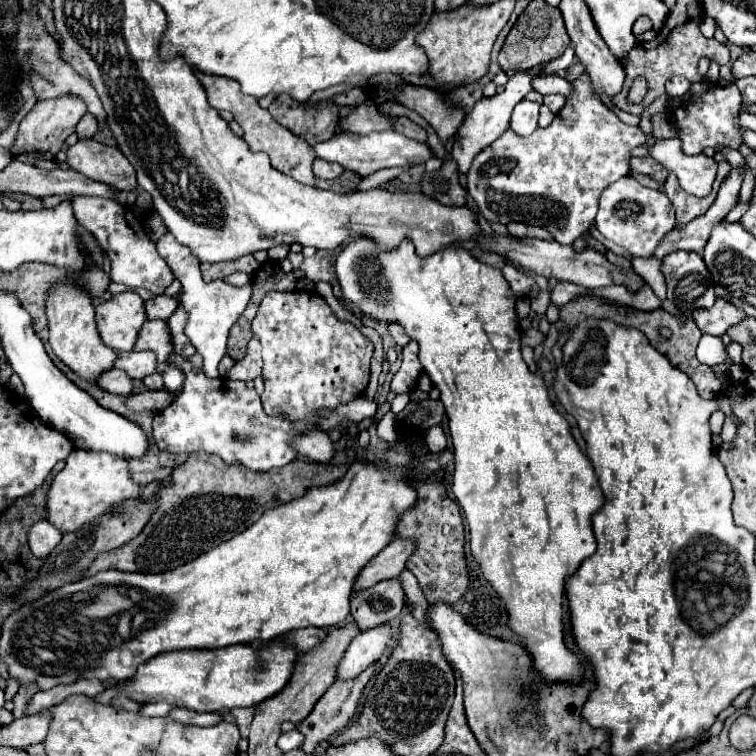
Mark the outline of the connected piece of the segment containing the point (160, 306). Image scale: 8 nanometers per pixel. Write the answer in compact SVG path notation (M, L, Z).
M156 295L146 301L146 315L148 315L148 319L168 319L170 315L174 315L178 305L180 303L174 297Z

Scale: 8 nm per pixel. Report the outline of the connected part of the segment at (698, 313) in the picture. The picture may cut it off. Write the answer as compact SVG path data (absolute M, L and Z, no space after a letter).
M716 299L714 307L710 309L696 309L694 311L694 321L702 333L708 335L724 335L730 327L738 325L742 319L746 319L746 313L732 305L730 301Z

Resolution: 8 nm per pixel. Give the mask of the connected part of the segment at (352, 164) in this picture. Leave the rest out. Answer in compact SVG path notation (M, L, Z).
M382 131L382 133L370 133L370 135L354 135L354 133L342 133L334 135L330 141L314 145L314 151L320 159L326 161L336 161L344 169L354 171L362 177L384 169L384 167L404 167L404 165L424 165L428 159L434 157L432 149L426 143L414 141L404 137L402 133L396 131Z

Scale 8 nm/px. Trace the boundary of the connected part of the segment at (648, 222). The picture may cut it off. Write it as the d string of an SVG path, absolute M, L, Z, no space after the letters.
M630 175L608 185L600 197L596 229L604 239L616 243L632 257L652 257L664 235L674 229L674 223L674 205L670 199L662 191L644 187Z

